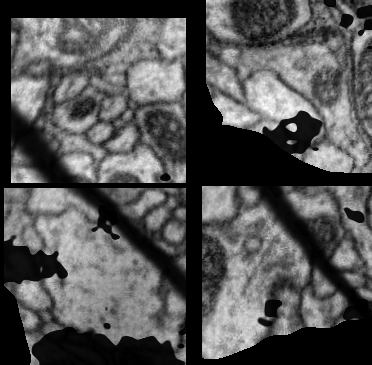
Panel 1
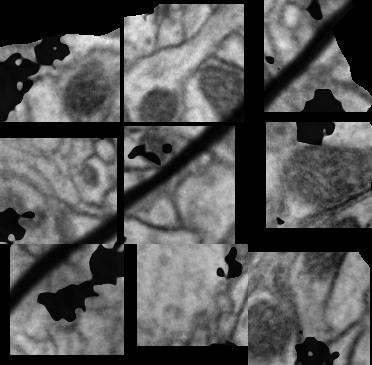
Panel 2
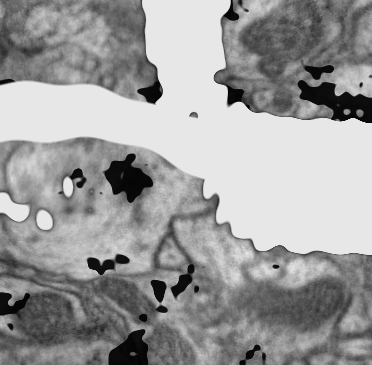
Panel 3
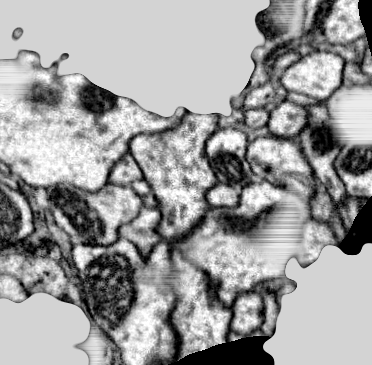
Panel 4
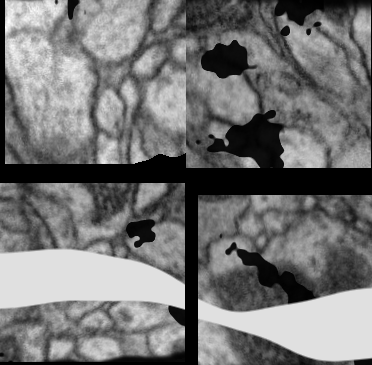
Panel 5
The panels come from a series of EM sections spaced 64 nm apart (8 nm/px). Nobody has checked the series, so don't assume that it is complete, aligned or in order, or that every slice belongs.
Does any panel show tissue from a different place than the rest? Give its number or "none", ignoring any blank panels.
none

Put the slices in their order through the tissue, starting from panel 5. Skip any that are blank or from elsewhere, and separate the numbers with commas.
5, 4, 3, 1, 2

